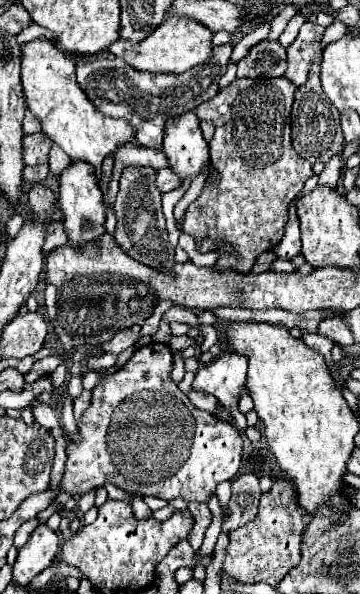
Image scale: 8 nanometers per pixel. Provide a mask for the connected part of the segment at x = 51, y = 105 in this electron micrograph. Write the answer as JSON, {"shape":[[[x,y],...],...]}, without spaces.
{"shape":[[[34,40],[34,42],[28,42],[28,44],[22,44],[22,86],[24,86],[28,110],[40,120],[44,134],[48,134],[74,162],[90,164],[94,168],[94,174],[100,180],[102,178],[102,162],[108,156],[114,156],[118,146],[122,146],[122,144],[142,146],[142,144],[138,144],[136,130],[132,128],[132,124],[128,124],[124,118],[120,118],[120,120],[108,118],[94,108],[94,104],[88,100],[88,96],[82,92],[82,88],[74,80],[76,78],[74,66],[76,66],[74,60],[70,56],[66,56],[62,50],[58,50],[48,40]]]}

